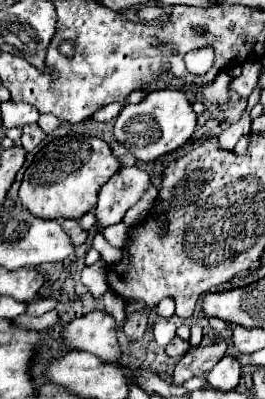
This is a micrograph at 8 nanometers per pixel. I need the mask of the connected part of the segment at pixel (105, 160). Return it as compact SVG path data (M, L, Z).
M61 123L59 129L49 133L35 149L35 157L19 187L19 199L23 209L41 219L81 219L95 207L97 189L101 189L101 185L117 171L119 161L113 157L105 141L87 137L79 125Z

